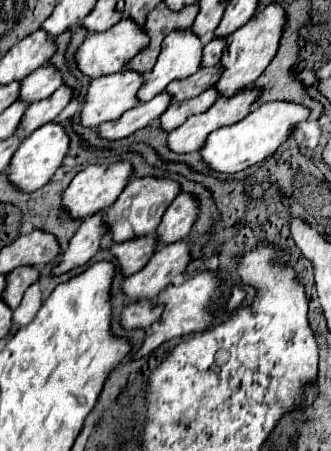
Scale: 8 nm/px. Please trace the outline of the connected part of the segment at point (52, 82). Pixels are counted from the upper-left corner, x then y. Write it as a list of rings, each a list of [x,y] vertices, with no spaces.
[[[42,65],[42,67],[38,67],[34,73],[30,73],[26,79],[20,81],[18,101],[34,103],[34,101],[46,99],[46,97],[50,97],[60,85],[62,85],[60,71],[54,69],[52,65]]]

